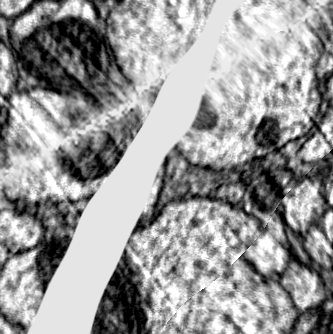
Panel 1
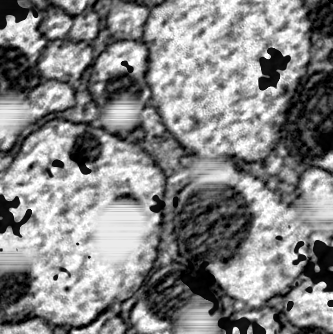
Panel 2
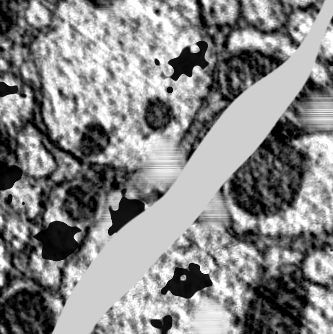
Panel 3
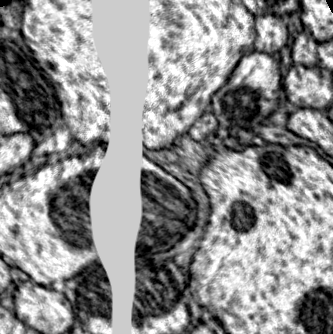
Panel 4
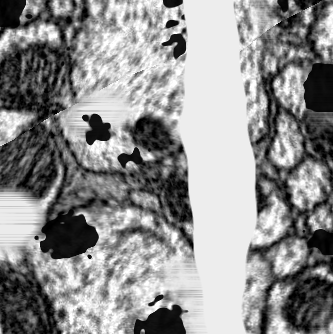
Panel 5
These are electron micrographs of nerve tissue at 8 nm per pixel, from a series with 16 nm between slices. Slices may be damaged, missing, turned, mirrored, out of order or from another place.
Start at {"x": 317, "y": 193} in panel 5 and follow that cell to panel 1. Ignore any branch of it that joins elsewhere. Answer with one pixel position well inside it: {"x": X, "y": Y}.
{"x": 303, "y": 202}

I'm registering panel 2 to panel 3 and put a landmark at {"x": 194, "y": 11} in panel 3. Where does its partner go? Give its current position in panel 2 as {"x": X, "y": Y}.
{"x": 93, "y": 312}

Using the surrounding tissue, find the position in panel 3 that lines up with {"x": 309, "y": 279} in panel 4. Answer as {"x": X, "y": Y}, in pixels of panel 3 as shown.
{"x": 101, "y": 18}

